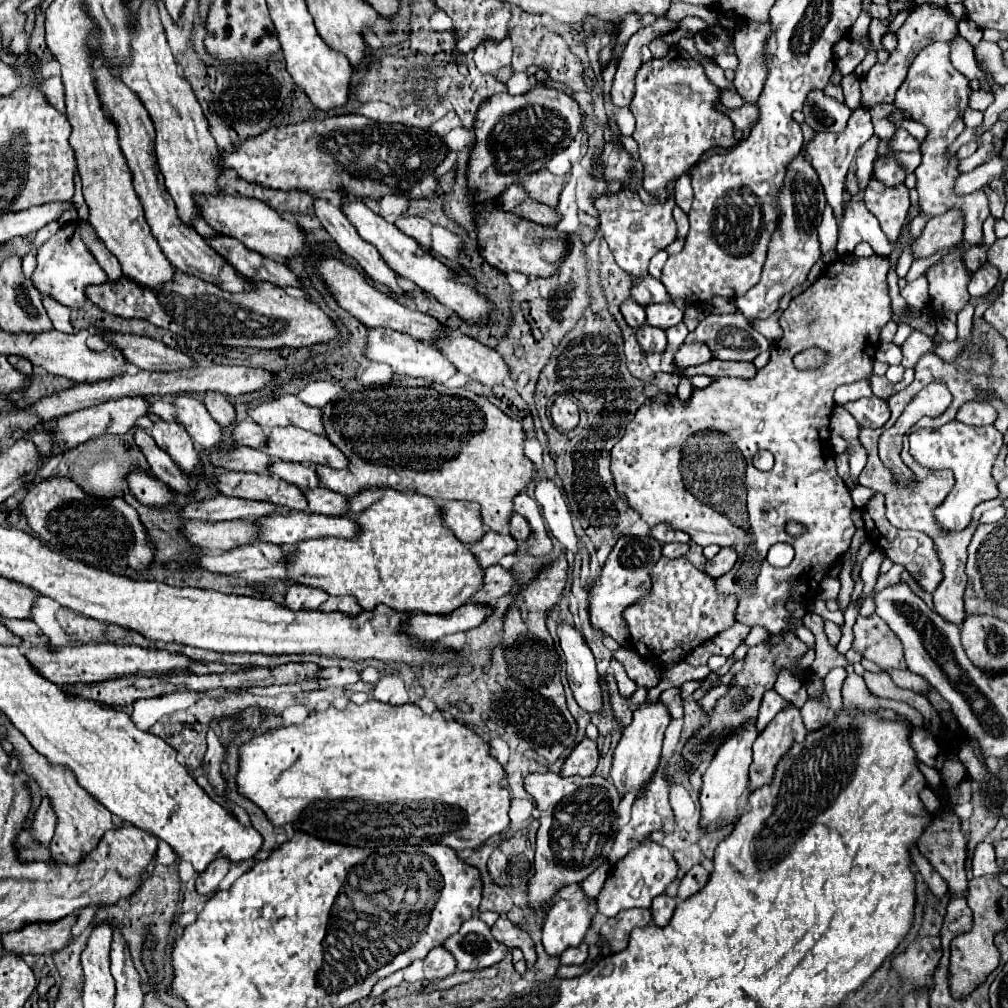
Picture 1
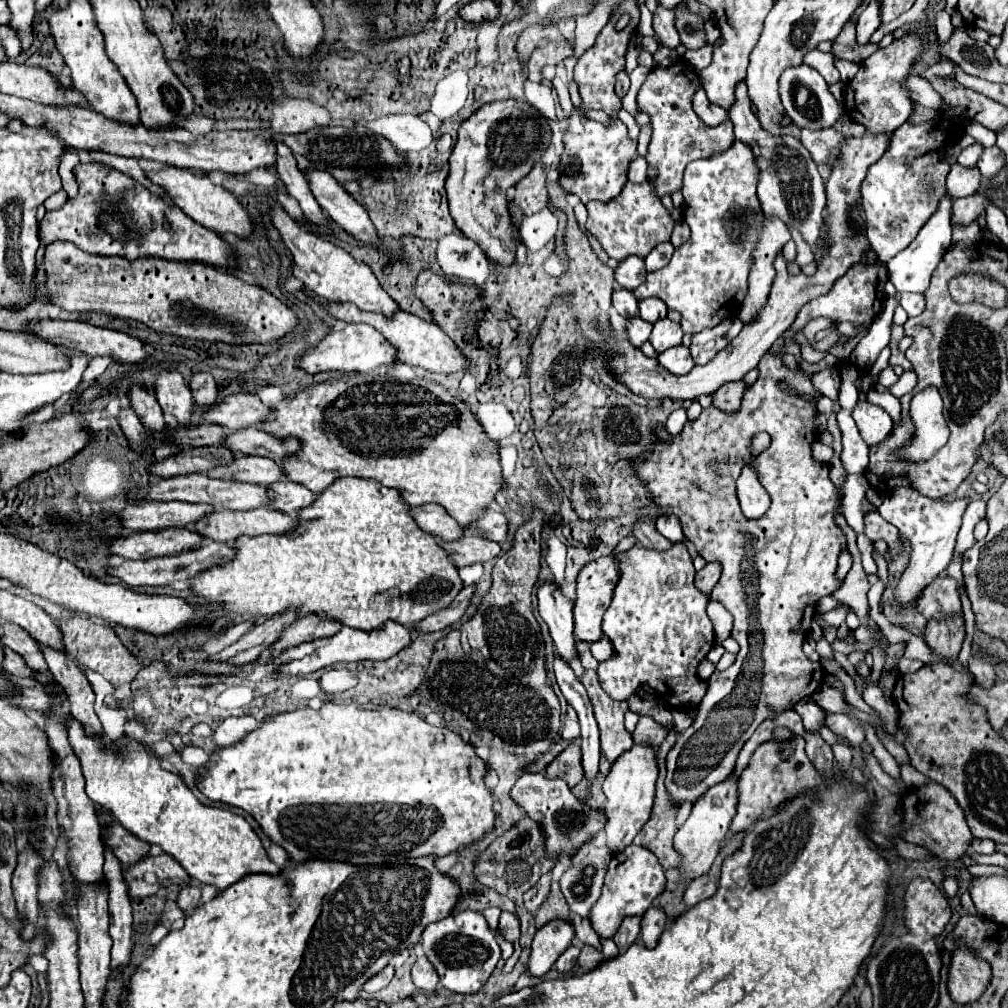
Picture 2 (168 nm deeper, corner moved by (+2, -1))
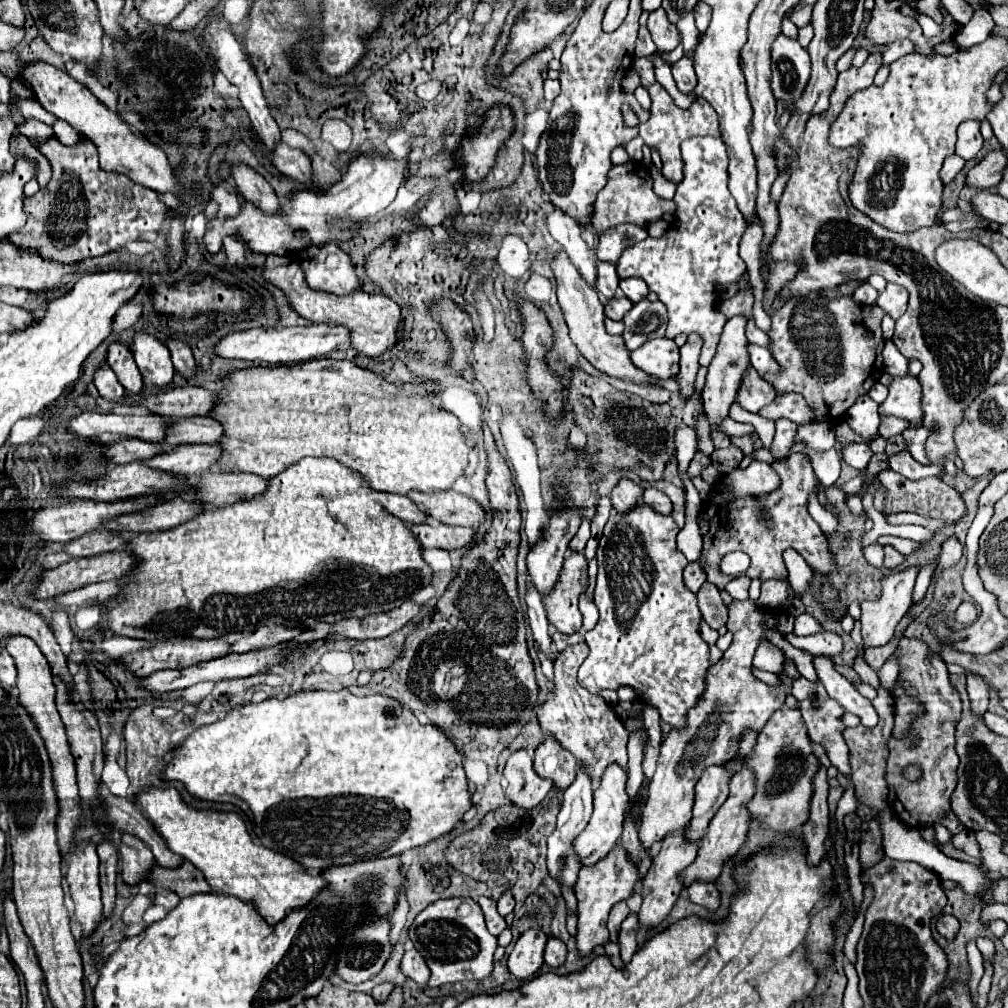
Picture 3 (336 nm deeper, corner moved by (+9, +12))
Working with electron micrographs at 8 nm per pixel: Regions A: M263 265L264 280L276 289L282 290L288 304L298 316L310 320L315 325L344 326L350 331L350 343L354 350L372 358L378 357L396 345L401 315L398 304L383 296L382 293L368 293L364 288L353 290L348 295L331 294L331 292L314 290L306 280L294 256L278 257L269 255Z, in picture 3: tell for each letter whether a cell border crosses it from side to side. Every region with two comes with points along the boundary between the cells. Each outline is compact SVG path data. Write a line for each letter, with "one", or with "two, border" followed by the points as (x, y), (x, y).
A: one

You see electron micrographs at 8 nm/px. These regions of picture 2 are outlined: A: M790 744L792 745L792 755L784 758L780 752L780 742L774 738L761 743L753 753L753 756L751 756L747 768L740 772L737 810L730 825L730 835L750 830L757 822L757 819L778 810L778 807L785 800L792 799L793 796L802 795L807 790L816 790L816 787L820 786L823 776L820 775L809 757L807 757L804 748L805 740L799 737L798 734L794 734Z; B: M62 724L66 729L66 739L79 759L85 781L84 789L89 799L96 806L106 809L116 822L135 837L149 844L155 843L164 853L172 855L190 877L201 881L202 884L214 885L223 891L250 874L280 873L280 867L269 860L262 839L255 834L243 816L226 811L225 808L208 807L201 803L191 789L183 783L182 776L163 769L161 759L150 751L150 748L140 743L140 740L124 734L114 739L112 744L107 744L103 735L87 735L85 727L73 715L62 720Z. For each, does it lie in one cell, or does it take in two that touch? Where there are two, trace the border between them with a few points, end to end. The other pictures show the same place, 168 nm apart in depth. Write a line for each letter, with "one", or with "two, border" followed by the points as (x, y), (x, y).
A: one
B: one

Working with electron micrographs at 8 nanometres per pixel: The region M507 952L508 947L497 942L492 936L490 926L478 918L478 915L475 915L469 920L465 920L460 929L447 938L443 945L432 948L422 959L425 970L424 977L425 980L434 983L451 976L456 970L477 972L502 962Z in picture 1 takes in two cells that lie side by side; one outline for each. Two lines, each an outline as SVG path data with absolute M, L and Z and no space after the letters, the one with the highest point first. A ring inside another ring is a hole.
M478 915L463 922L460 929L443 942L456 962L456 970L477 972L502 962L508 952L506 945L500 944L491 934Z
M443 945L432 948L422 959L425 980L434 983L456 972L456 962L452 954Z

